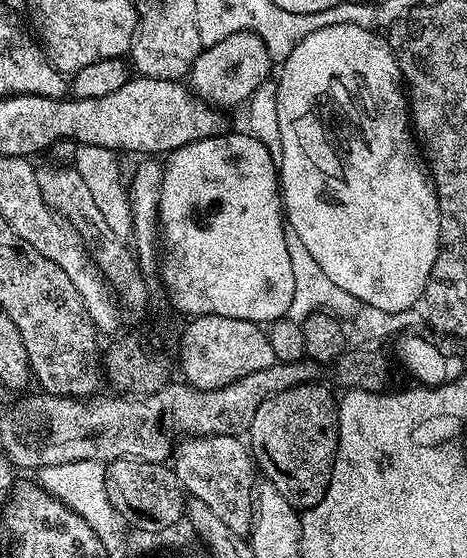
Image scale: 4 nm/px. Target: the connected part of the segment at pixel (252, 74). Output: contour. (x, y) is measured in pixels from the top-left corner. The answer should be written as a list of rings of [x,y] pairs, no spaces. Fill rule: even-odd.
[[[240,31],[234,35],[226,35],[226,39],[201,50],[192,64],[190,88],[209,106],[220,111],[229,111],[235,105],[243,106],[253,91],[267,82],[264,80],[272,68],[274,69],[274,62],[264,40],[257,33]]]

